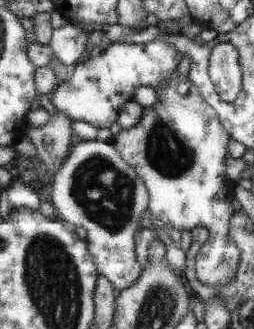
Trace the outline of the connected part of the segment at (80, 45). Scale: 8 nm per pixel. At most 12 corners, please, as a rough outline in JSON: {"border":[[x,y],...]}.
{"border":[[68,22],[52,30],[47,46],[72,68],[86,51],[85,31]]}

